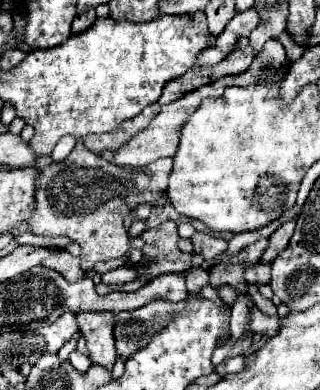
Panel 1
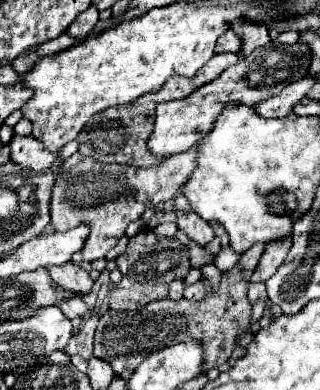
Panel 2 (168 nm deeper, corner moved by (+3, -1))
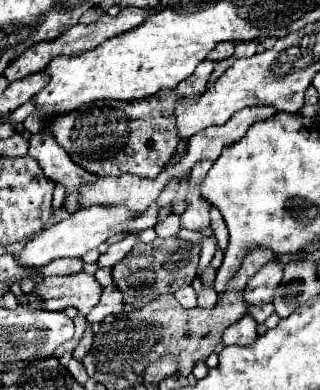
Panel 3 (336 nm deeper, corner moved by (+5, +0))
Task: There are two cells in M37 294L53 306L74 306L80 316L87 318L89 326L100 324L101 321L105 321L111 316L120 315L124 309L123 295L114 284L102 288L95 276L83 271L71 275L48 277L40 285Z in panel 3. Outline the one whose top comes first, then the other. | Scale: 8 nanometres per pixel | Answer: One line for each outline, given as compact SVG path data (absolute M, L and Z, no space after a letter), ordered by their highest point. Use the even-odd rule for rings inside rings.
M86 272L73 273L71 275L52 276L46 278L39 287L38 295L43 300L53 304L53 306L70 306L78 310L80 316L87 317L101 299L102 286L97 282L97 278Z
M114 284L102 288L99 303L87 314L89 326L105 321L111 316L120 315L124 309L123 295Z

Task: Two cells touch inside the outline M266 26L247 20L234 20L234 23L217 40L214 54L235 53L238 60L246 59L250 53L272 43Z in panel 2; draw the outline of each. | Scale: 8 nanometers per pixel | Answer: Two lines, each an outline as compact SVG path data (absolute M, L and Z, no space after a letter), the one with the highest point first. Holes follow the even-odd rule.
M238 19L234 20L230 29L242 42L241 49L238 52L238 60L246 59L253 51L272 43L269 38L269 30L264 25Z
M229 28L228 31L225 31L225 33L219 37L219 40L217 40L214 54L225 52L238 54L241 46L241 39L238 39L237 35L234 34L234 31Z

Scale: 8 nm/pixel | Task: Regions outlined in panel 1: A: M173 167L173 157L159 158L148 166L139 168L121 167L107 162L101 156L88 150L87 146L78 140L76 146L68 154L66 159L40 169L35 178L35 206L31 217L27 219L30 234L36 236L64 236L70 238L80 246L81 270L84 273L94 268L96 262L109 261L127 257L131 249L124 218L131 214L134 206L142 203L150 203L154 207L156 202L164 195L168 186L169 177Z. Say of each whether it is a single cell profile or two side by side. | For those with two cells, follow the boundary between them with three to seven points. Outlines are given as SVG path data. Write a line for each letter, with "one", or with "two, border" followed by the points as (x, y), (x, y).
A: one

